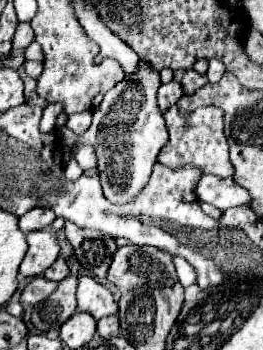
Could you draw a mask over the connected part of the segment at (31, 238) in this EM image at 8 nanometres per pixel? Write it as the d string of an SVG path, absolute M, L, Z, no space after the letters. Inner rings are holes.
M49 230L29 232L27 234L27 254L19 266L19 272L27 278L41 276L59 256L59 244Z

